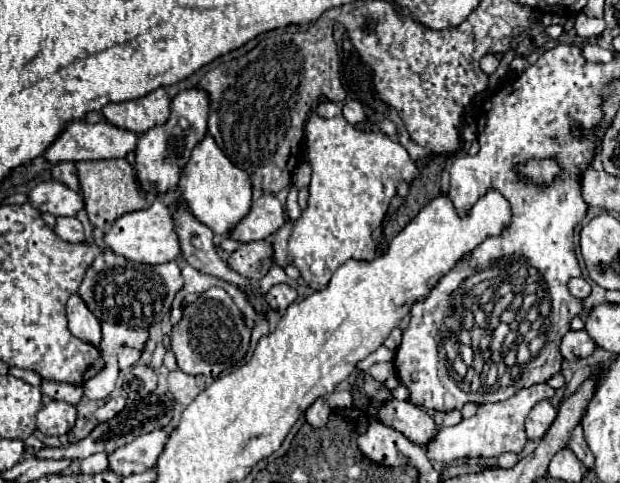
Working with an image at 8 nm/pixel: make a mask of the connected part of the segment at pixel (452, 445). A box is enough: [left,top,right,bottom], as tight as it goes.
[425,383,555,463]

